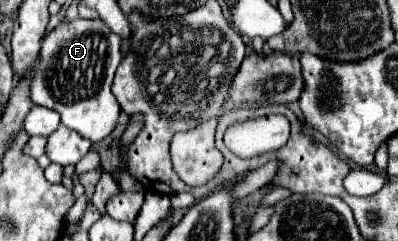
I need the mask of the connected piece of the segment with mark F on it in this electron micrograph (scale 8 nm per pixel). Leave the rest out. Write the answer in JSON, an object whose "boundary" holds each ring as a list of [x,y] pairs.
{"boundary":[[[73,20],[73,22],[59,22],[41,42],[41,64],[37,68],[37,76],[31,84],[31,98],[33,104],[51,108],[61,114],[61,122],[79,132],[83,138],[91,140],[93,144],[101,142],[109,136],[119,120],[119,104],[111,92],[115,70],[121,62],[121,38],[113,34],[103,20]]]}

